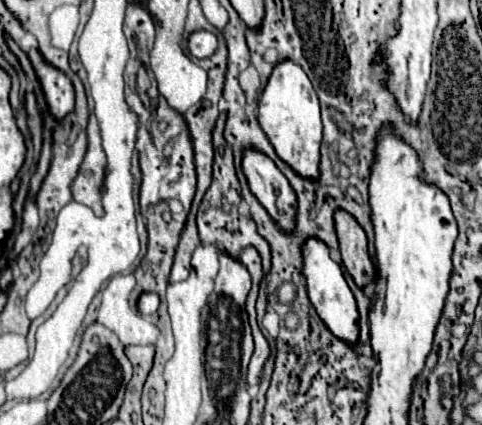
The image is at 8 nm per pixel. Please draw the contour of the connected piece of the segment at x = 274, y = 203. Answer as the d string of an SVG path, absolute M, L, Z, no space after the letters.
M255 148L243 150L243 174L247 176L251 192L281 226L281 230L293 230L297 198L287 178L275 166L275 162Z

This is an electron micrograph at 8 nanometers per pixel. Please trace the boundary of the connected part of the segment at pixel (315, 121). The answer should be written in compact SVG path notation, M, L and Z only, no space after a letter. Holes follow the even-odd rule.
M291 60L277 62L273 68L269 82L259 98L259 124L267 138L271 140L275 152L281 160L285 160L297 174L305 178L317 178L319 174L319 146L321 146L321 112L319 100L311 86L311 80L303 72L303 68ZM291 120L299 120L291 128Z

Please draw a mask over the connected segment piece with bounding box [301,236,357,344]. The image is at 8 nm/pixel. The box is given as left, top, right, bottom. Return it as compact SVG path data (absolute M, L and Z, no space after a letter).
M311 236L303 242L301 246L303 252L303 270L301 274L307 280L307 294L311 304L315 306L319 318L325 322L325 326L341 340L353 344L357 340L357 304L353 298L353 292L349 290L345 278L343 278L343 270L337 262L331 260L329 256L329 248L323 240Z

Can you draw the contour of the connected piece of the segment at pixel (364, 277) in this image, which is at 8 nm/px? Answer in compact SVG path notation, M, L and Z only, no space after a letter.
M335 210L335 232L339 240L339 250L347 272L353 276L359 288L365 288L375 280L377 272L367 254L367 236L359 222L345 210Z

